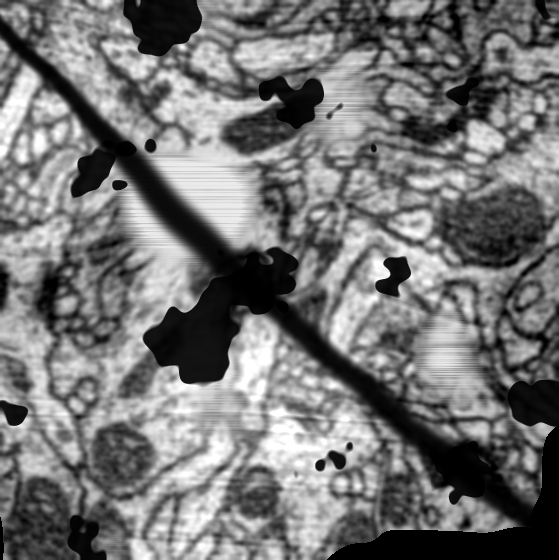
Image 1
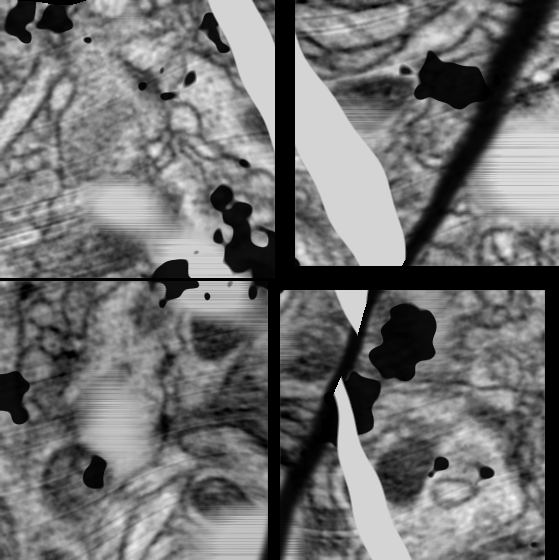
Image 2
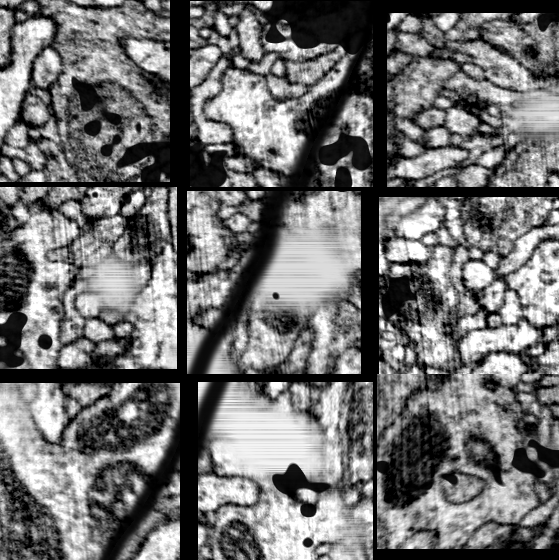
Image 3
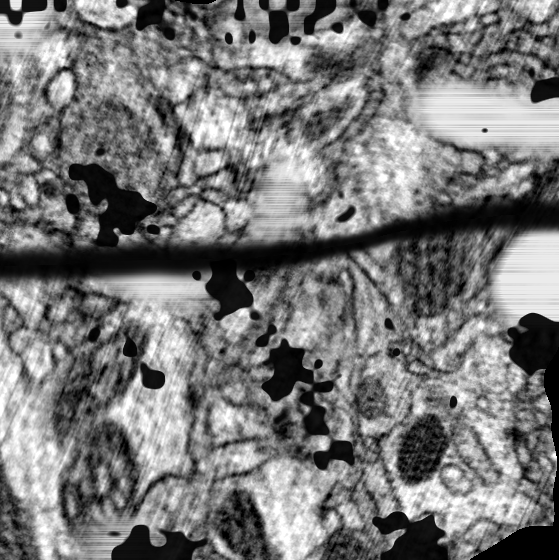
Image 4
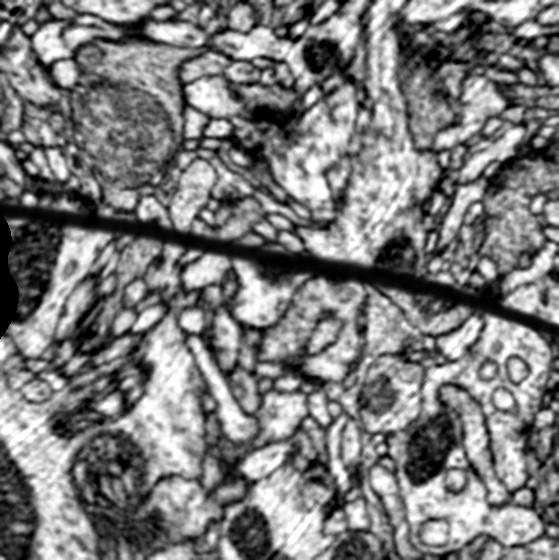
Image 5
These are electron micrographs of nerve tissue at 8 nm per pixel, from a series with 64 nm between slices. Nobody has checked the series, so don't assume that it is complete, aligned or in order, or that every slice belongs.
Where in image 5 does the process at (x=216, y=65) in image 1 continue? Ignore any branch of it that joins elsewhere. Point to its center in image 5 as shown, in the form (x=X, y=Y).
(x=242, y=17)

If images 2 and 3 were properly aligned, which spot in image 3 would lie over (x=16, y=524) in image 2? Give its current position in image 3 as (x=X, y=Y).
(x=62, y=534)

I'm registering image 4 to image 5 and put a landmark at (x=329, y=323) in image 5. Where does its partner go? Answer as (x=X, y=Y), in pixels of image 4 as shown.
(x=317, y=311)

